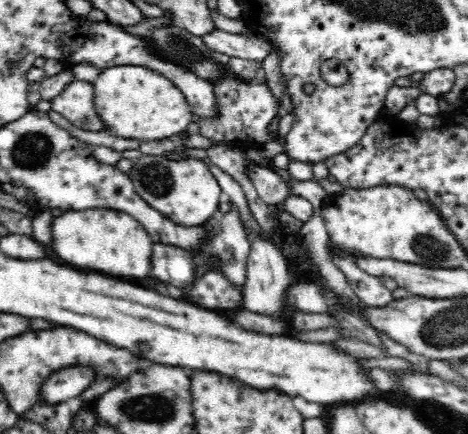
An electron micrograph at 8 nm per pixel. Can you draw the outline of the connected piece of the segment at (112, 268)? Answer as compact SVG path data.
M113 209L66 211L52 222L53 252L68 266L89 268L123 278L152 274L154 242L143 225L130 214Z

